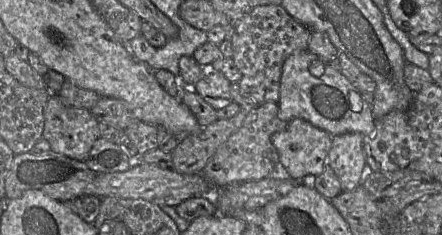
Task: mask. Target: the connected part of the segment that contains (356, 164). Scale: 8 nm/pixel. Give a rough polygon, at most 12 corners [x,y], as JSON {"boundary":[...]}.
{"boundary":[[332,136],[327,164],[343,191],[361,185],[366,166],[364,136]]}

